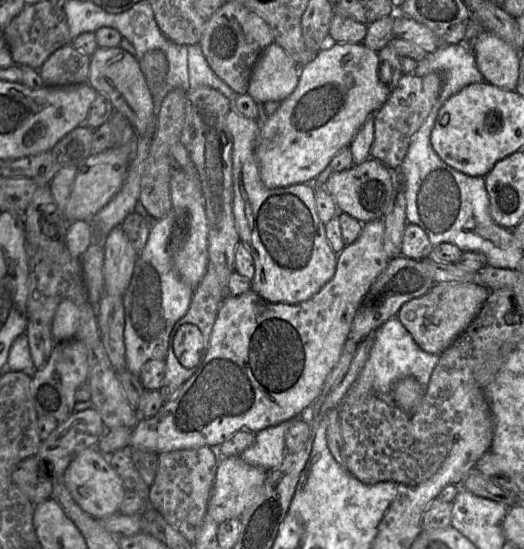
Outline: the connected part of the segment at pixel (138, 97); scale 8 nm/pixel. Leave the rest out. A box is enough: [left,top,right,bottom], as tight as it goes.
[87,46,156,135]

